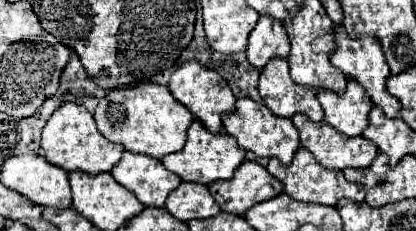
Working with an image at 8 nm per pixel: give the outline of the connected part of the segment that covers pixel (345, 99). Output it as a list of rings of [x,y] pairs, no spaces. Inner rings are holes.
[[[348,79],[348,87],[342,95],[328,89],[318,89],[318,99],[324,109],[324,121],[348,137],[362,135],[368,127],[368,113],[372,109],[370,97],[358,85]]]

